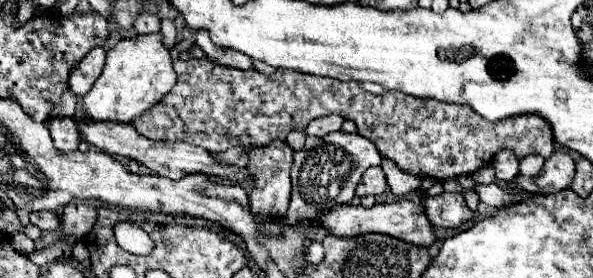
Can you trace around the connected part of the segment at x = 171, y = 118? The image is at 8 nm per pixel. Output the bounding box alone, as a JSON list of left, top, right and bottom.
[136,59,554,181]

